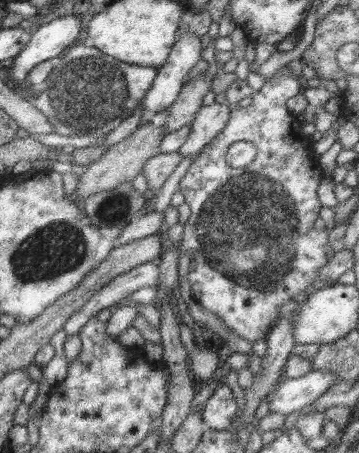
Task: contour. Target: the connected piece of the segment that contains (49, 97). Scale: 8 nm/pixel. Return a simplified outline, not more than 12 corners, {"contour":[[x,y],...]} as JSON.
{"contour":[[71,44],[33,105],[56,135],[105,136],[157,68]]}

